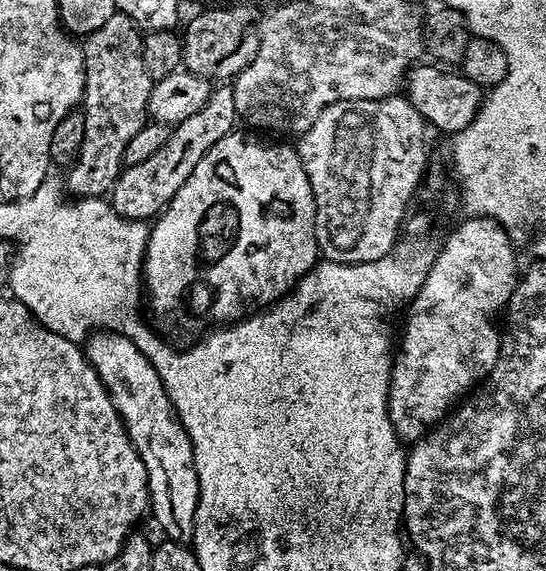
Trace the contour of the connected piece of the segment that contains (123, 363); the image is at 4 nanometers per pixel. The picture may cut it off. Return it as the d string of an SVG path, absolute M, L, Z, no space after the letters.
M99 328L88 334L85 339L85 353L89 364L97 372L101 384L105 384L117 412L123 417L129 440L137 456L141 456L141 464L145 464L150 517L155 517L156 524L167 533L164 535L170 541L190 543L199 507L199 481L193 456L193 444L187 435L187 427L182 426L179 417L175 415L175 405L165 392L165 384L161 376L157 376L157 368L153 368L153 364L139 351L137 344L133 344L133 340L129 340L118 330Z

